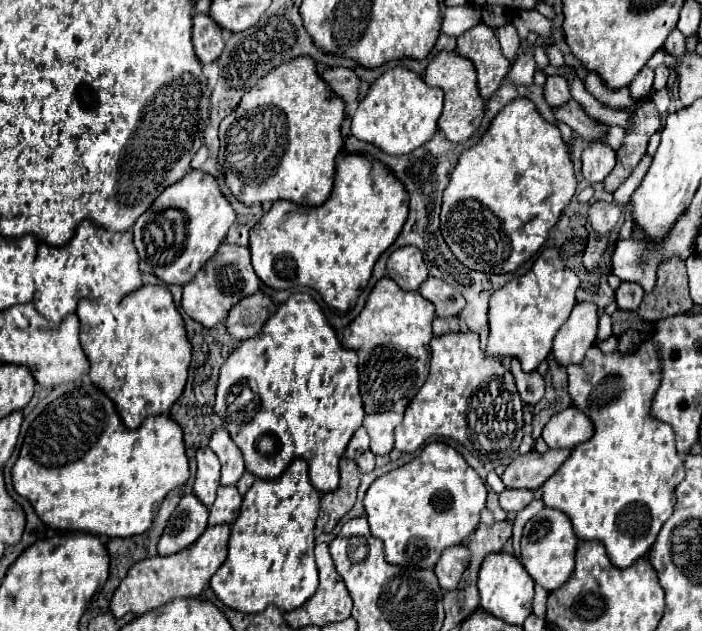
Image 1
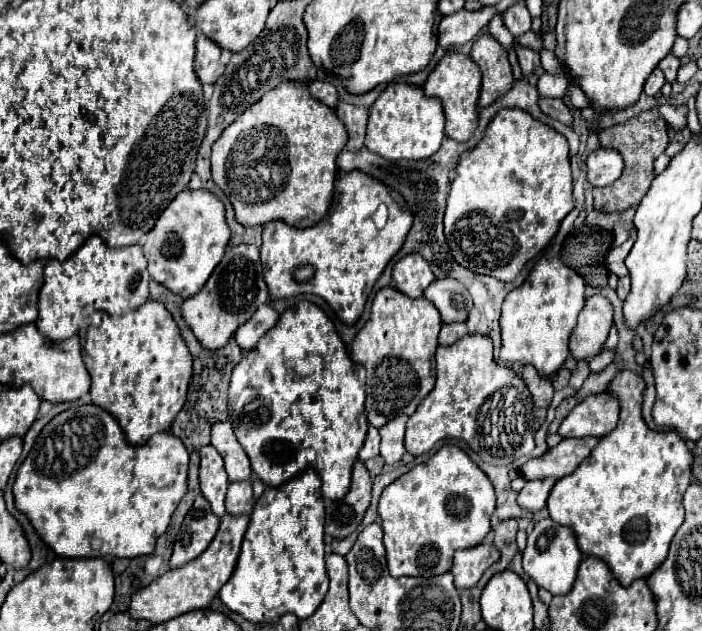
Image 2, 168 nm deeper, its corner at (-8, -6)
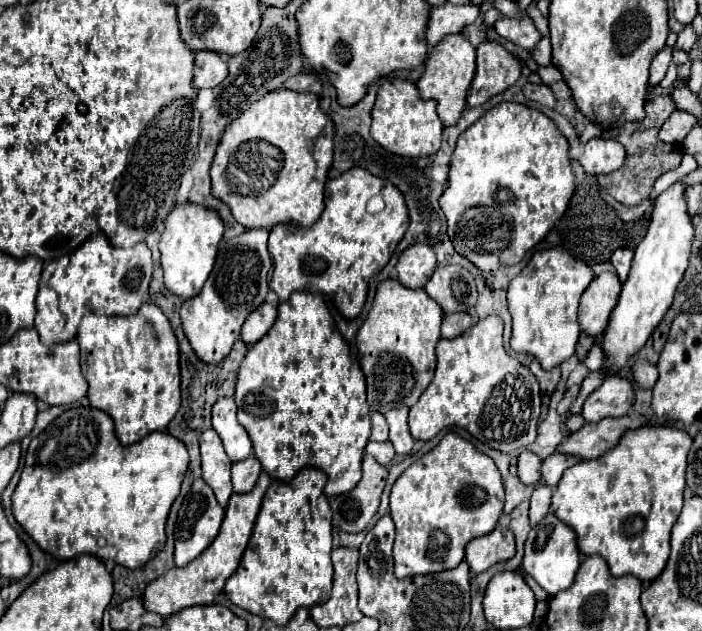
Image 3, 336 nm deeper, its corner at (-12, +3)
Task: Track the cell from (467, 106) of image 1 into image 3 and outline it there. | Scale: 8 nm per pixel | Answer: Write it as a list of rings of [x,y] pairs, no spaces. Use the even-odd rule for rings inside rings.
[[[448,35],[440,41],[434,51],[430,53],[422,77],[416,81],[422,99],[436,99],[438,115],[444,125],[456,125],[464,107],[466,107],[466,93],[474,79],[476,71],[476,49],[464,35]]]

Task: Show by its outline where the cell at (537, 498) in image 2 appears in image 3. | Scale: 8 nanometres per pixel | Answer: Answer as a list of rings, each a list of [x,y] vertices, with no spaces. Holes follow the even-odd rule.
[[[552,453],[544,463],[542,463],[542,483],[550,485],[550,487],[556,487],[562,473],[576,465],[580,461],[580,457],[572,457],[572,455],[566,455],[566,453]]]

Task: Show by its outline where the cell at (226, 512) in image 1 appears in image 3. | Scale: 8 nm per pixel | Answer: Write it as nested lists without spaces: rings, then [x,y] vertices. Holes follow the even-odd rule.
[[[254,455],[244,461],[236,461],[232,465],[234,493],[248,493],[252,489],[252,485],[256,485],[260,471],[262,471],[262,465]]]

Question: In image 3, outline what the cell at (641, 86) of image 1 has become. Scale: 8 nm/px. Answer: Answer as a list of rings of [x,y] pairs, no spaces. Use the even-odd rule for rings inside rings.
[[[664,47],[664,49],[654,57],[654,61],[652,61],[652,65],[650,65],[650,85],[652,85],[652,87],[656,87],[656,85],[664,79],[670,61],[672,61],[672,47]]]

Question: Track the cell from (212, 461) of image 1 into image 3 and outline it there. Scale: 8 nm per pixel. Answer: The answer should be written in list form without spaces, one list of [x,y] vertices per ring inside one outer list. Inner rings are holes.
[[[208,429],[200,435],[200,453],[202,453],[202,479],[212,487],[218,503],[226,507],[232,495],[230,483],[232,461],[226,455],[222,441],[214,429]]]

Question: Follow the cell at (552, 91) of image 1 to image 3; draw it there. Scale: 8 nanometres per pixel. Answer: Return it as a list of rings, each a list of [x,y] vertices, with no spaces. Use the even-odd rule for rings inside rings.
[[[542,37],[542,41],[536,43],[536,49],[530,49],[532,59],[538,65],[550,65],[552,63],[552,49],[550,49],[550,39]]]

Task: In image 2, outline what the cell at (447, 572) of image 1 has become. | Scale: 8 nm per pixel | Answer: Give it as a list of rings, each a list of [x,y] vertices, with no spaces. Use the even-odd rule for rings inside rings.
[[[478,544],[468,550],[456,550],[454,564],[450,568],[456,588],[472,588],[478,584],[486,568],[490,568],[500,558],[498,550],[492,544]]]

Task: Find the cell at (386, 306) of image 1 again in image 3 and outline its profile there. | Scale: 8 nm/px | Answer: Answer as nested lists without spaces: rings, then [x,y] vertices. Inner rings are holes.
[[[398,279],[378,285],[370,313],[356,333],[358,361],[366,375],[368,403],[372,411],[388,413],[400,405],[412,407],[434,377],[436,343],[442,325],[440,305],[424,289],[408,289]]]

